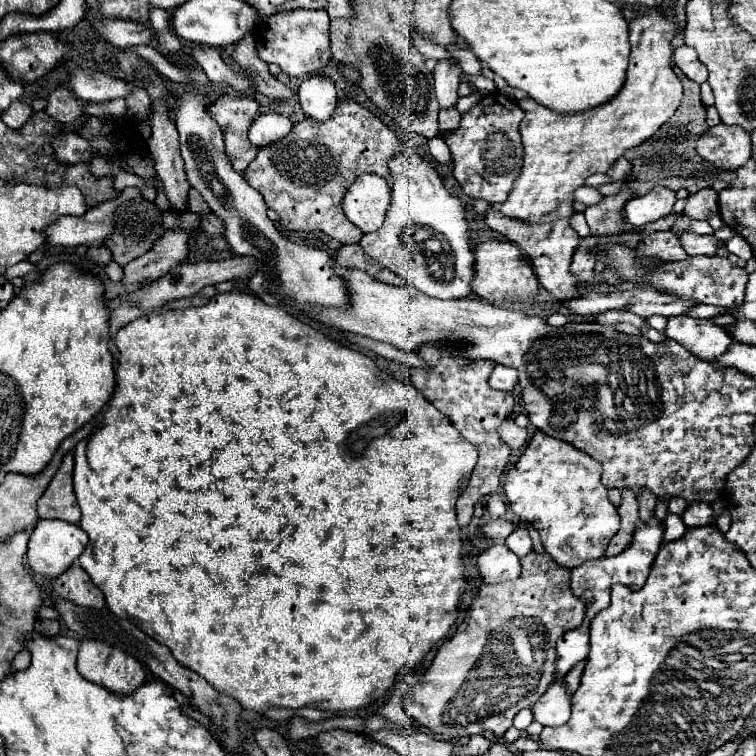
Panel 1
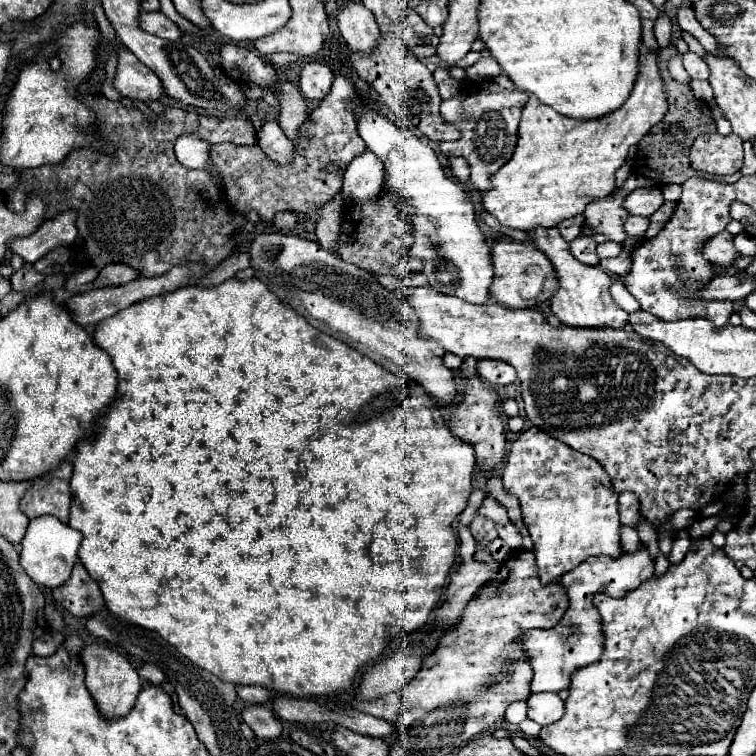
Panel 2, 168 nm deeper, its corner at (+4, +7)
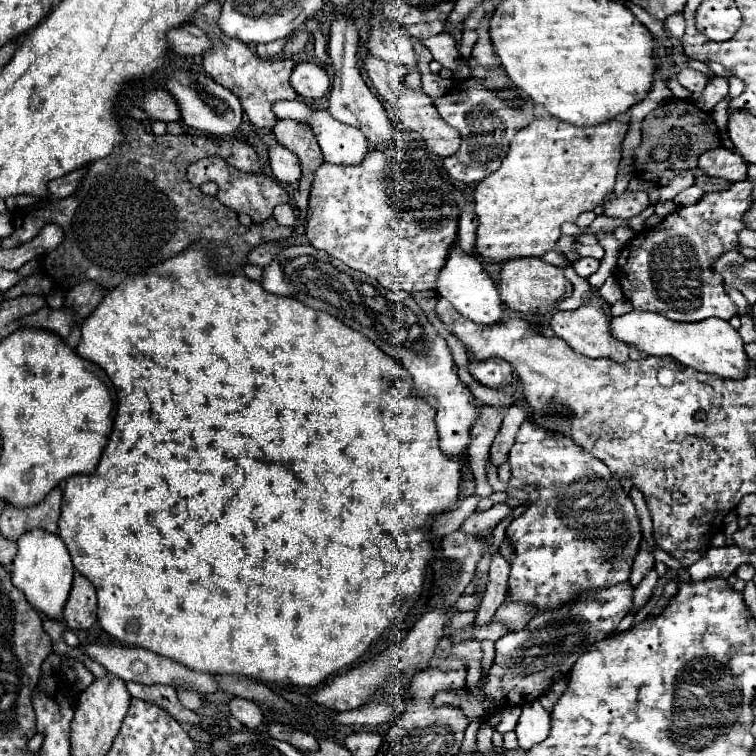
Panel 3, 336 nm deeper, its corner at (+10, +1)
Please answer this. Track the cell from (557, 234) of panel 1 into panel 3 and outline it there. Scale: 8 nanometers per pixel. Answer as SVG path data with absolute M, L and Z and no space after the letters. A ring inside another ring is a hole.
M591 289L587 293L587 303L583 303L575 311L555 311L549 325L555 331L555 335L561 337L563 341L567 341L567 345L575 353L581 353L587 357L611 357L615 361L625 363L629 359L629 349L625 343L613 339L613 333L609 329L613 315L609 311L611 311L611 305L599 295L597 289Z

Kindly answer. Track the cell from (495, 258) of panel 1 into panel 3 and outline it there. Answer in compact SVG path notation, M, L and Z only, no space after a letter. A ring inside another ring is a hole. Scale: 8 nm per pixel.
M515 257L509 259L501 265L499 273L499 295L505 307L511 311L521 311L521 313L531 313L535 309L549 309L557 305L557 301L565 299L571 293L571 283L565 279L563 269L549 265L541 261L539 257Z

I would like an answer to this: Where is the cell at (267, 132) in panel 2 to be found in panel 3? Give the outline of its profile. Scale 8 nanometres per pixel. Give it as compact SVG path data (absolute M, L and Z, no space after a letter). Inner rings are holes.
M275 145L269 149L269 165L271 165L271 173L277 177L279 183L293 185L301 177L297 155L285 149L283 145Z

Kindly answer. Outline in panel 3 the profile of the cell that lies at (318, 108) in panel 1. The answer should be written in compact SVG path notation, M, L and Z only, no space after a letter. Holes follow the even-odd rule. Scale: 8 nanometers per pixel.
M299 63L291 73L291 87L305 99L321 99L329 85L331 81L325 69L315 63Z

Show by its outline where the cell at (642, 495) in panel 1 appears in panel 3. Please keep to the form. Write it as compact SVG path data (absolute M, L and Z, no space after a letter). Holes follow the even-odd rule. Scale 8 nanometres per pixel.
M649 569L647 575L641 579L641 583L635 587L635 593L633 593L633 611L635 611L635 607L641 609L645 605L645 601L649 599L649 595L651 595L657 579L659 579L657 577L657 571L655 569Z

